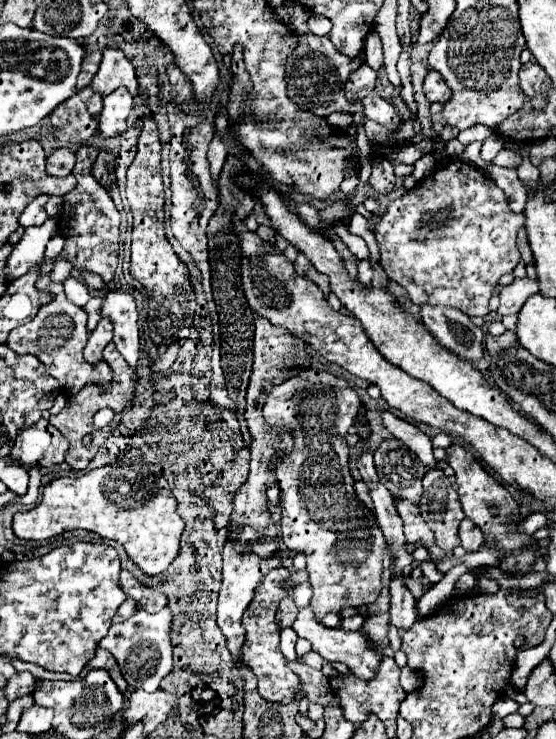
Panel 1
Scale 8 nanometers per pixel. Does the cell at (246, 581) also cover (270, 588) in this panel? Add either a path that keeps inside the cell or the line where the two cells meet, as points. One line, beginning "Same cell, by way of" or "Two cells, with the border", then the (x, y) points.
Two cells, with the border (245, 638), (242, 618), (254, 597), (254, 590), (258, 584), (261, 584), (262, 578), (268, 572), (281, 568), (284, 564)

